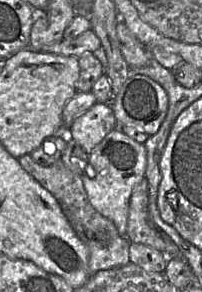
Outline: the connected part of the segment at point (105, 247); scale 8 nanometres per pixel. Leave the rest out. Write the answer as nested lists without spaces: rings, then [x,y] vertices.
[[[29,154],[18,160],[23,169],[54,196],[76,235],[89,248],[90,276],[98,271],[118,269],[129,263],[130,241],[126,236],[119,234],[111,220],[93,208],[86,194],[81,175],[71,171],[61,159],[50,166],[37,164]]]

